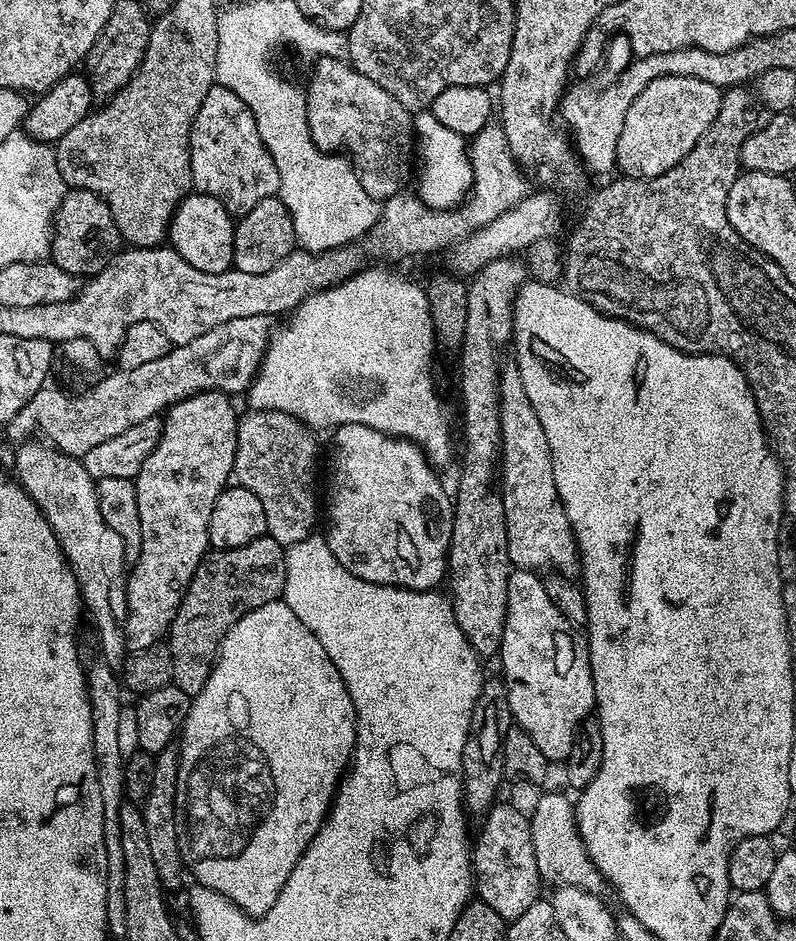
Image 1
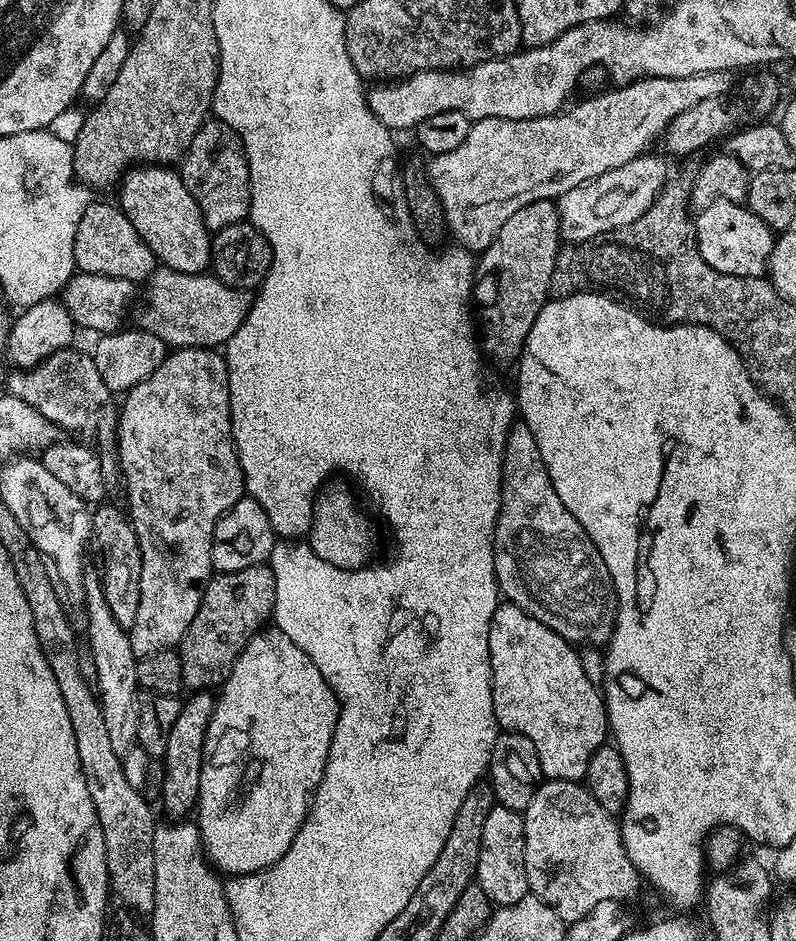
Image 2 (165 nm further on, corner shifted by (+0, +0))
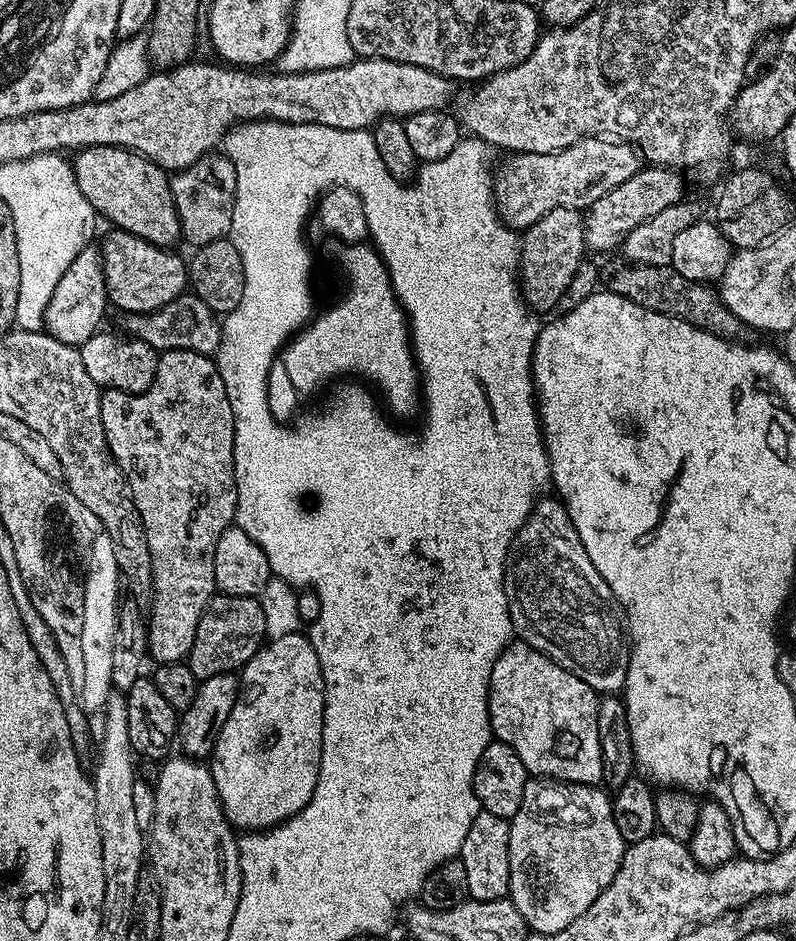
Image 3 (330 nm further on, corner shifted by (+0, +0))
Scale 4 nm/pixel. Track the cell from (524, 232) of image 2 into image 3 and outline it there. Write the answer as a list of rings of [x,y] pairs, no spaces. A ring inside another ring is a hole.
[[[575,208],[550,210],[538,222],[523,229],[520,241],[520,271],[518,279],[524,303],[537,314],[548,312],[559,305],[574,270],[586,259],[584,246],[584,217]]]

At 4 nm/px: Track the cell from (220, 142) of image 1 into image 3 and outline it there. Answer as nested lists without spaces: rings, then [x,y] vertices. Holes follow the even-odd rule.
[[[223,151],[210,152],[207,156],[198,158],[198,162],[175,173],[171,177],[171,182],[181,237],[185,241],[188,239],[192,246],[225,239],[232,229],[236,201],[234,162],[230,162],[230,158],[225,156]]]

